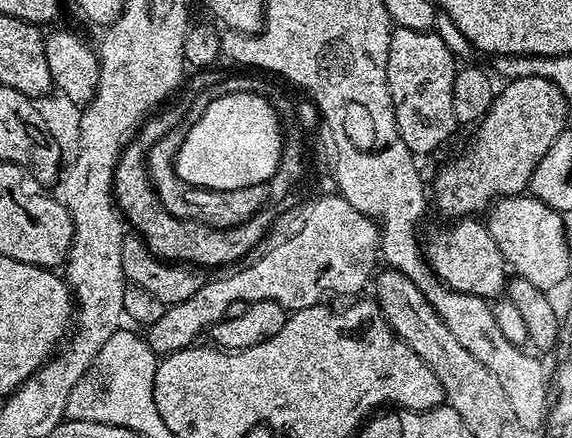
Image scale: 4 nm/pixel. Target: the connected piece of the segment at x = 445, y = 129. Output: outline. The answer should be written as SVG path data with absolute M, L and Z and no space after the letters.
M395 27L390 36L390 56L388 57L388 87L394 104L396 127L412 155L432 154L452 133L458 129L454 116L454 76L458 60L450 52L445 35L427 30L414 32L414 28Z

